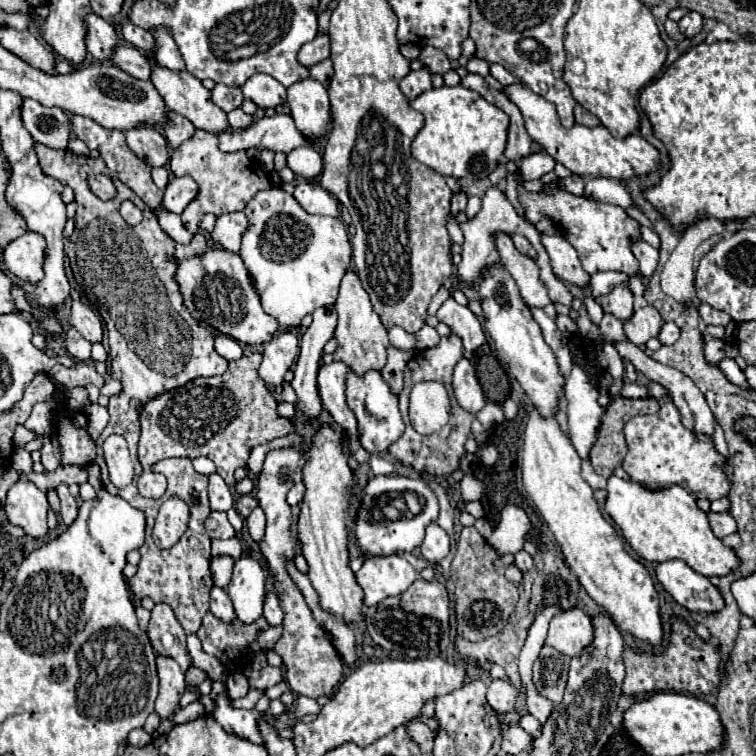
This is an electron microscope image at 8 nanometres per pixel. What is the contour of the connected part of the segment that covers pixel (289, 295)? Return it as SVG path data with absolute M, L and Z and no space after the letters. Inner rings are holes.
M278 186L258 192L244 208L248 216L248 230L242 236L240 256L254 280L254 286L262 298L262 308L266 314L274 316L282 328L300 326L306 314L312 314L320 306L330 306L336 302L338 286L352 262L352 248L346 232L346 224L332 216L308 214L292 194Z

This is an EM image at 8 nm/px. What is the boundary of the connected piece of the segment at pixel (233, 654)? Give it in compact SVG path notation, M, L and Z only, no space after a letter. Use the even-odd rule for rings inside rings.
M206 614L196 636L202 642L202 650L210 656L216 656L230 674L242 670L248 664L246 660L250 644L256 642L256 638L268 628L270 624L264 616L260 616L260 620L254 620L252 624L244 624L238 618L224 624L214 614Z

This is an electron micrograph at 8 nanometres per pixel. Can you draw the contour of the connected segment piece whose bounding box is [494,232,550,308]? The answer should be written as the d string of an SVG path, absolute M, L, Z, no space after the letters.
M496 232L494 240L496 240L496 250L500 254L500 264L504 264L510 276L516 280L526 304L544 308L550 302L550 298L548 298L546 286L538 278L540 268L536 266L536 262L516 250L510 234Z

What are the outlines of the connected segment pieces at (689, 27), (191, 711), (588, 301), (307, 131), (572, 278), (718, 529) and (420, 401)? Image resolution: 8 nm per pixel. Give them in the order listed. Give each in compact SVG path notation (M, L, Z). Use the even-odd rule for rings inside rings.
M688 12L680 22L680 32L686 36L686 38L692 38L696 36L700 30L702 30L702 16L698 12Z
M194 702L194 704L188 704L186 708L178 710L178 712L174 714L172 722L174 722L174 724L184 724L184 722L196 720L196 718L200 718L200 716L204 716L204 708L202 708L200 702Z
M586 297L582 301L587 308L592 322L599 326L604 315L602 307L597 302L595 302L593 297Z
M304 78L288 86L288 106L296 128L310 140L326 134L330 120L330 102L326 86L314 78Z
M542 234L542 244L548 250L550 262L552 262L552 270L558 278L562 278L568 284L574 286L588 286L590 274L584 272L578 252L574 250L574 246L564 238L564 236L546 236Z
M708 512L708 518L710 518L710 526L712 526L712 532L718 536L718 538L724 538L728 534L734 534L738 530L736 526L736 520L732 520L732 516L726 512L726 514L714 514L714 512Z
M424 381L410 392L410 424L420 434L438 432L450 417L447 389L439 382Z

